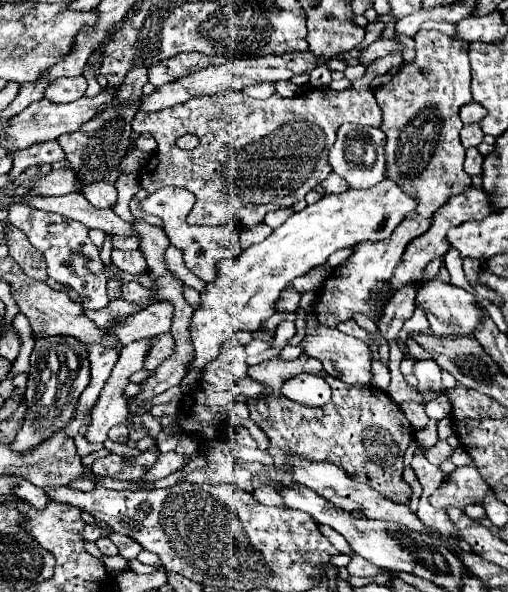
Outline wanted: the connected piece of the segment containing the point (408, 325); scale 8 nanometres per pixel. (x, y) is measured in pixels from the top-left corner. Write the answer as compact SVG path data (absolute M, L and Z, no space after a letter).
M416 306L413 316L405 321L402 330L398 334L398 338L406 341L407 334L413 331L421 331L429 333L429 323L426 318L425 311L420 306Z

